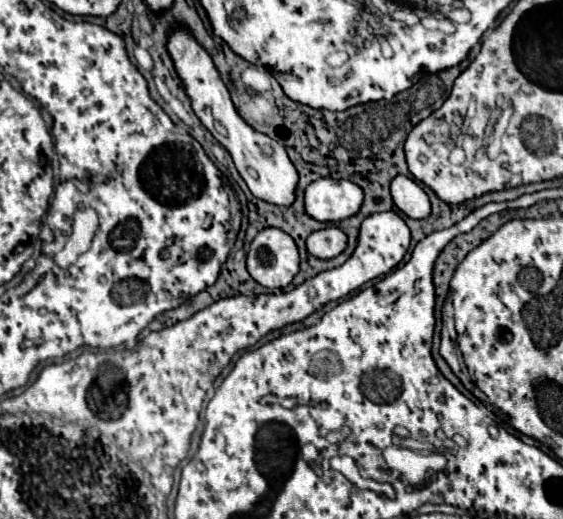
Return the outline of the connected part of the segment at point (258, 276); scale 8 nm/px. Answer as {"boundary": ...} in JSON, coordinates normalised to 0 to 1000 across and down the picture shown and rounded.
{"boundary":[[[488,437],[460,445],[439,491],[439,522],[467,553],[510,553],[531,522],[531,484],[524,464]]]}

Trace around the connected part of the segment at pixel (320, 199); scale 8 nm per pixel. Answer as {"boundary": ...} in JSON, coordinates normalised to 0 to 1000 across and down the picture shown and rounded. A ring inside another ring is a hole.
{"boundary":[[[563,345],[542,368],[542,407],[563,426],[609,426],[638,410],[645,364],[627,349]]]}

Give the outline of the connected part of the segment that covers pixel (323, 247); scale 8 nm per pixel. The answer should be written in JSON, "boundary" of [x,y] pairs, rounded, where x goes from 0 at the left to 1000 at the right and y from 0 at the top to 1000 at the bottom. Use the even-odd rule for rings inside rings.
{"boundary":[[[602,437],[560,445],[545,461],[545,484],[567,499],[591,499],[616,476],[616,453]]]}

